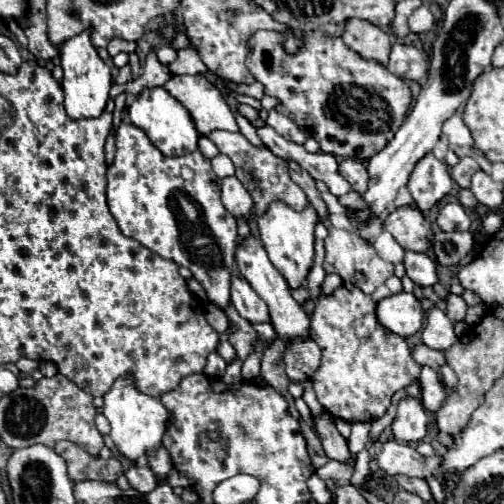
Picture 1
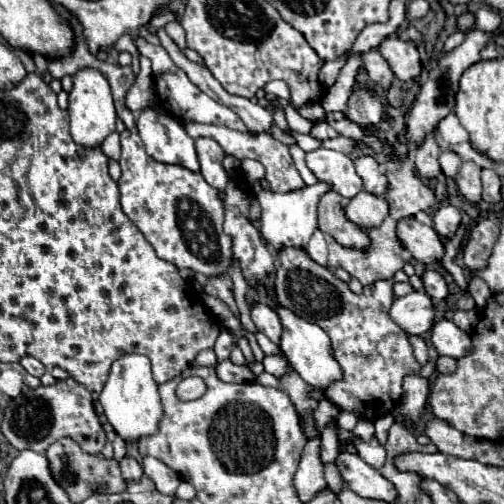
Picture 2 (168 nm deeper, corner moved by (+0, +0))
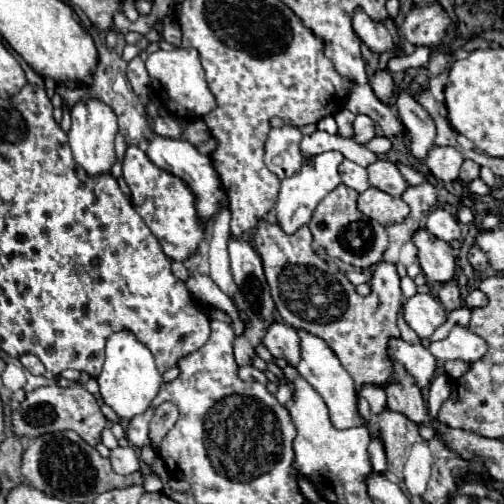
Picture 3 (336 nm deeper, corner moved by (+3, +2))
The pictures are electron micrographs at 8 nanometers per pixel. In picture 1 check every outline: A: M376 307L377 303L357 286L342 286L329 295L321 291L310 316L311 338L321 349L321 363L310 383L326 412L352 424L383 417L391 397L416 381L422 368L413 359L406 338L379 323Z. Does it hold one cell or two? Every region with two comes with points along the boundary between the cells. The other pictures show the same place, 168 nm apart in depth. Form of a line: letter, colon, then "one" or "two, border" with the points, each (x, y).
A: one

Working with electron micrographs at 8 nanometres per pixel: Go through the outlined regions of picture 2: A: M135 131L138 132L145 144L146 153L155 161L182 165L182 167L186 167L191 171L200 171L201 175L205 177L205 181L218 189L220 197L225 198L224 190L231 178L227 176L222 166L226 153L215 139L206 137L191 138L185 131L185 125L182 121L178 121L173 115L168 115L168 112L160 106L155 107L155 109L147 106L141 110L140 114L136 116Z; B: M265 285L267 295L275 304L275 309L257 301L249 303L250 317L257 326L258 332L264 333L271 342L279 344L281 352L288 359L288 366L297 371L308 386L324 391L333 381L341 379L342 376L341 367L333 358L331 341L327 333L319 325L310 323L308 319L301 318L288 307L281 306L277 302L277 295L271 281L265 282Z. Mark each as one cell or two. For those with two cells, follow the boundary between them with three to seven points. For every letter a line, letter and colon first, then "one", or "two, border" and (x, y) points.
A: two, border (194, 139), (196, 155), (200, 170)
B: two, border (274, 309), (281, 326), (279, 343)

